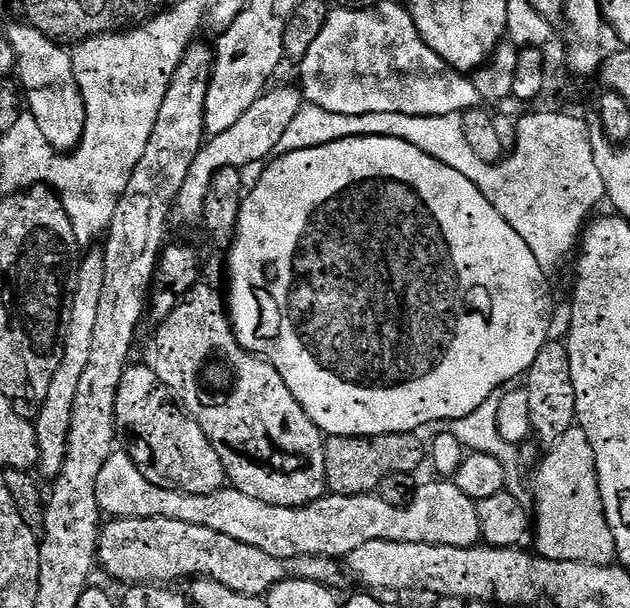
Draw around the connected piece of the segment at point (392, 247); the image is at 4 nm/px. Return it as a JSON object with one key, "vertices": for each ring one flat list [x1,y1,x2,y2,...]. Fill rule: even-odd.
{"vertices":[[358,136,306,147,296,147,287,152,288,156,272,159,262,169,256,188,248,191,242,201,239,226,229,249,229,315,239,343,248,352,271,361,315,424,328,437,370,438,394,436,400,432,415,434,426,424,439,424,442,420,452,422,473,414,491,400,490,396,502,384,529,373,549,343,547,331,551,328,551,296,547,293,547,276,543,273,545,265,535,255,526,237,494,207,470,176,397,138]]}

